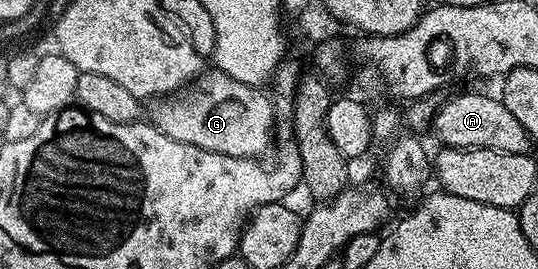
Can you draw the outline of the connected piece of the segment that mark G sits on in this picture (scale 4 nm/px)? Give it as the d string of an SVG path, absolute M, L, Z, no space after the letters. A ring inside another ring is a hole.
M217 68L199 74L196 83L187 85L181 92L151 101L148 118L164 136L172 136L172 140L180 140L180 144L196 144L196 148L220 152L220 156L258 160L276 138L271 95L257 86L240 84L240 80L232 80L232 76Z

